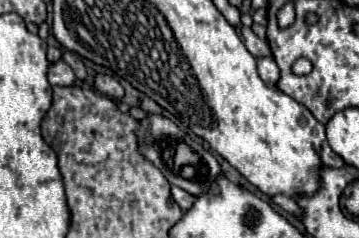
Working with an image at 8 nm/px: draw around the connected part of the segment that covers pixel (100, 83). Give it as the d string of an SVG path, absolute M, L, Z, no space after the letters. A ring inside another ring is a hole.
M98 73L96 79L94 79L94 87L96 87L100 93L104 93L104 95L108 95L108 97L112 97L112 99L122 99L122 95L124 95L122 85L120 85L116 79L112 79L110 75Z

